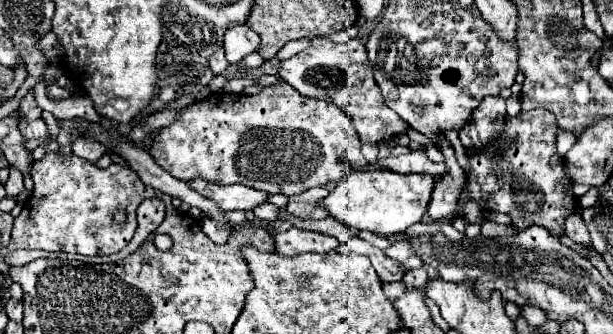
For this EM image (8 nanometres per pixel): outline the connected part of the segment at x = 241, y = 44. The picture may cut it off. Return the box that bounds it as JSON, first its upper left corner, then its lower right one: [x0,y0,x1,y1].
[225,25,259,63]

